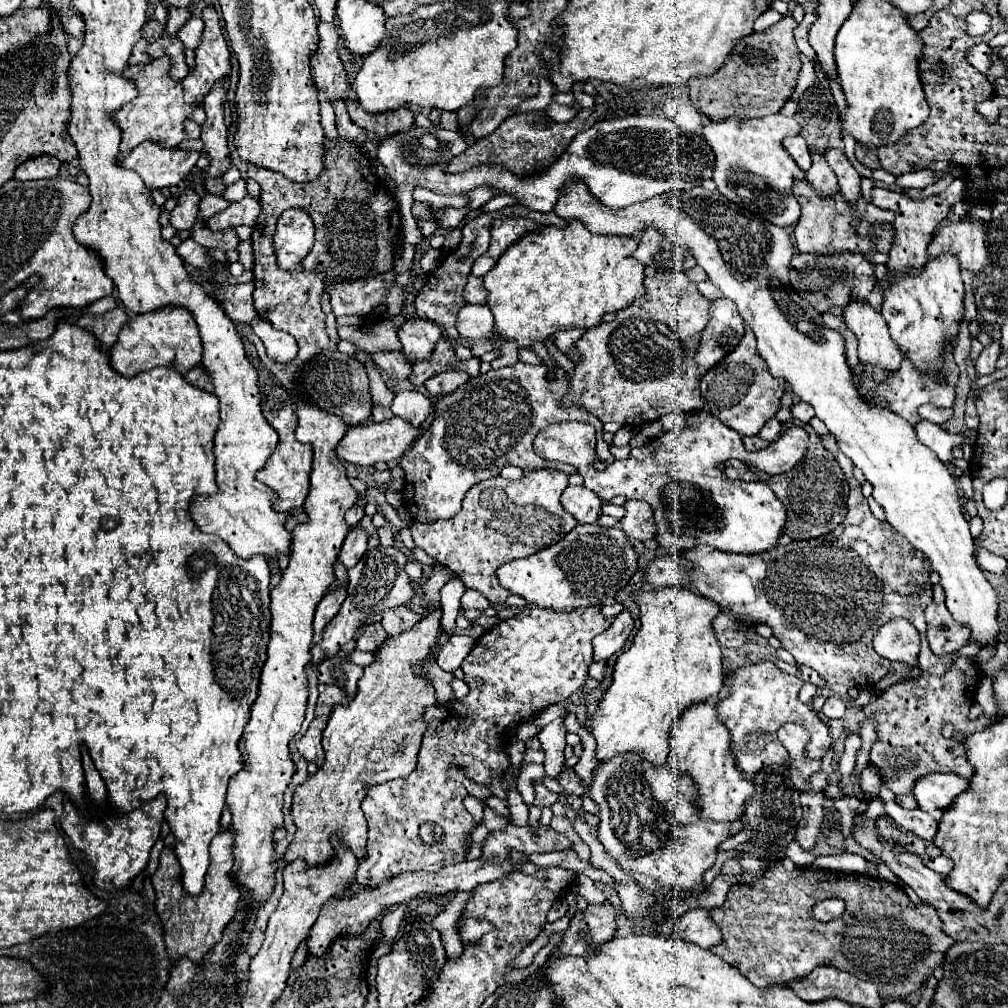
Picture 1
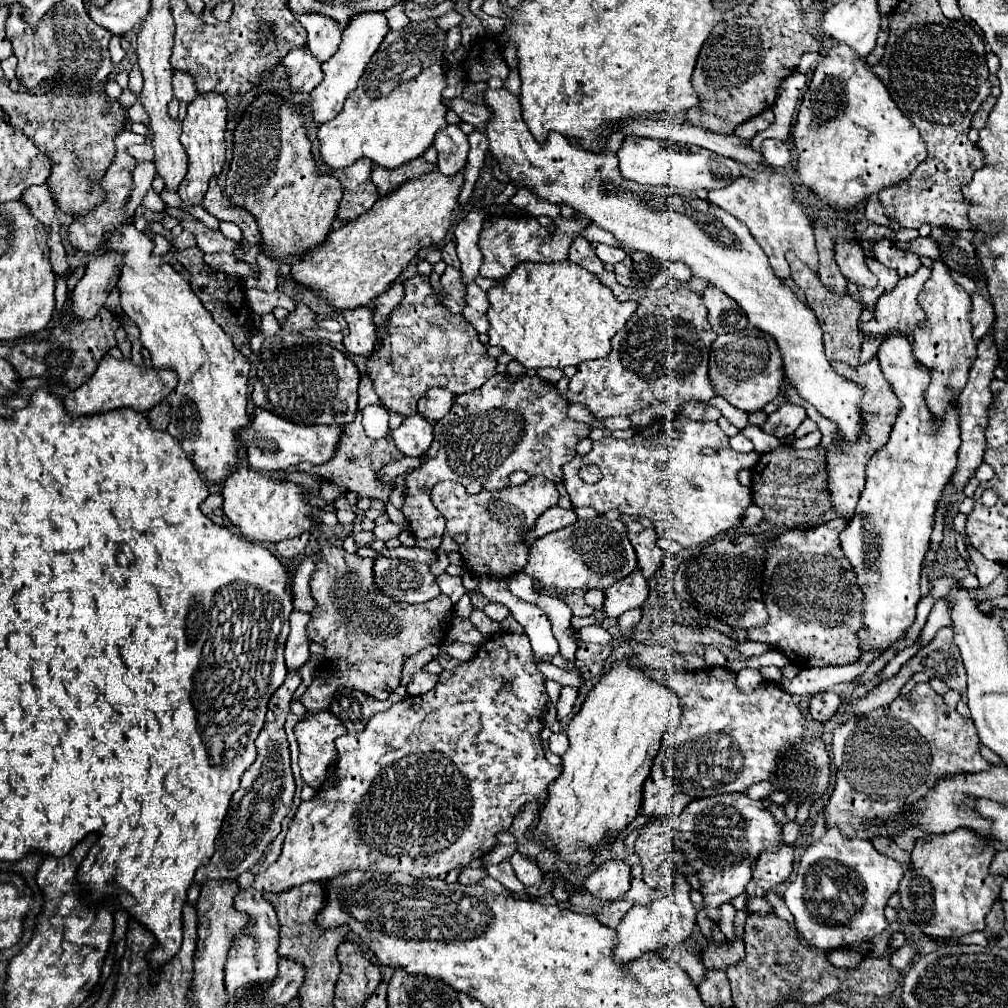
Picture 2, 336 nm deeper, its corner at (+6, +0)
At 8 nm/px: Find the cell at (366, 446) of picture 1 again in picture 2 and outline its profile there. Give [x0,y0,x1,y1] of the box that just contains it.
[239,409,343,473]

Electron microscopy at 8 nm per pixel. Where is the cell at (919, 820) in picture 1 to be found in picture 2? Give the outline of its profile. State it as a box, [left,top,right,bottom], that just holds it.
[785,827,911,951]

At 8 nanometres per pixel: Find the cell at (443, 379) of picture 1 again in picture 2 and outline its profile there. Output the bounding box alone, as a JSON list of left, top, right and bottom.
[417,387,455,421]

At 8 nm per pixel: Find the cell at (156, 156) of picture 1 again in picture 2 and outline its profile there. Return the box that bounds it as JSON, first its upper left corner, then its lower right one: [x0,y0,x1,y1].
[69,130,145,253]

